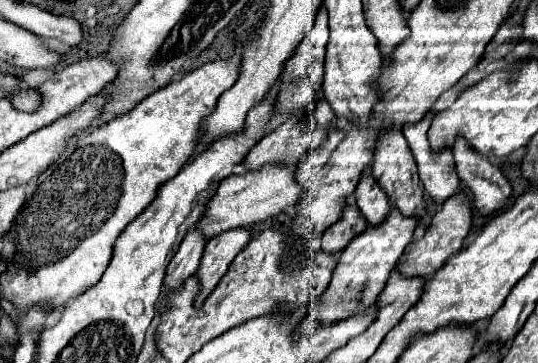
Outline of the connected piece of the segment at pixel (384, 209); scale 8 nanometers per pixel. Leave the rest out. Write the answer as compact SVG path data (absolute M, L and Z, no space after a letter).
M369 171L361 173L361 181L355 189L355 199L369 225L377 225L379 221L383 221L391 209L387 193L381 189L381 185L377 185Z

